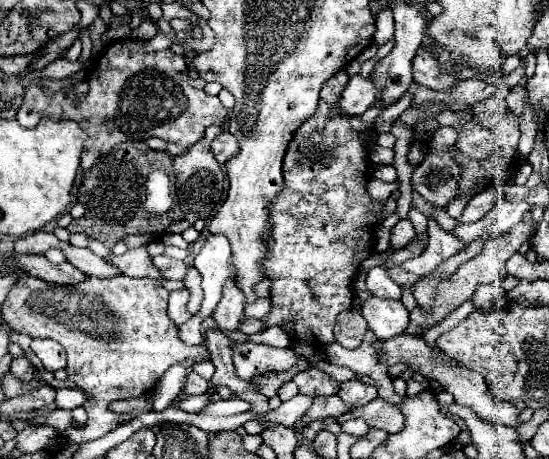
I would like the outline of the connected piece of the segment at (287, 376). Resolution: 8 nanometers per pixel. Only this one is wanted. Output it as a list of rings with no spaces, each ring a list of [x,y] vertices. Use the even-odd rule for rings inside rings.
[[[283,372],[283,374],[267,374],[267,376],[259,376],[259,378],[255,378],[253,380],[253,384],[259,384],[257,388],[259,388],[259,392],[263,392],[265,396],[269,396],[269,398],[273,398],[275,394],[277,394],[277,388],[283,384],[283,382],[287,382],[287,380],[291,380],[293,378],[293,372]]]

